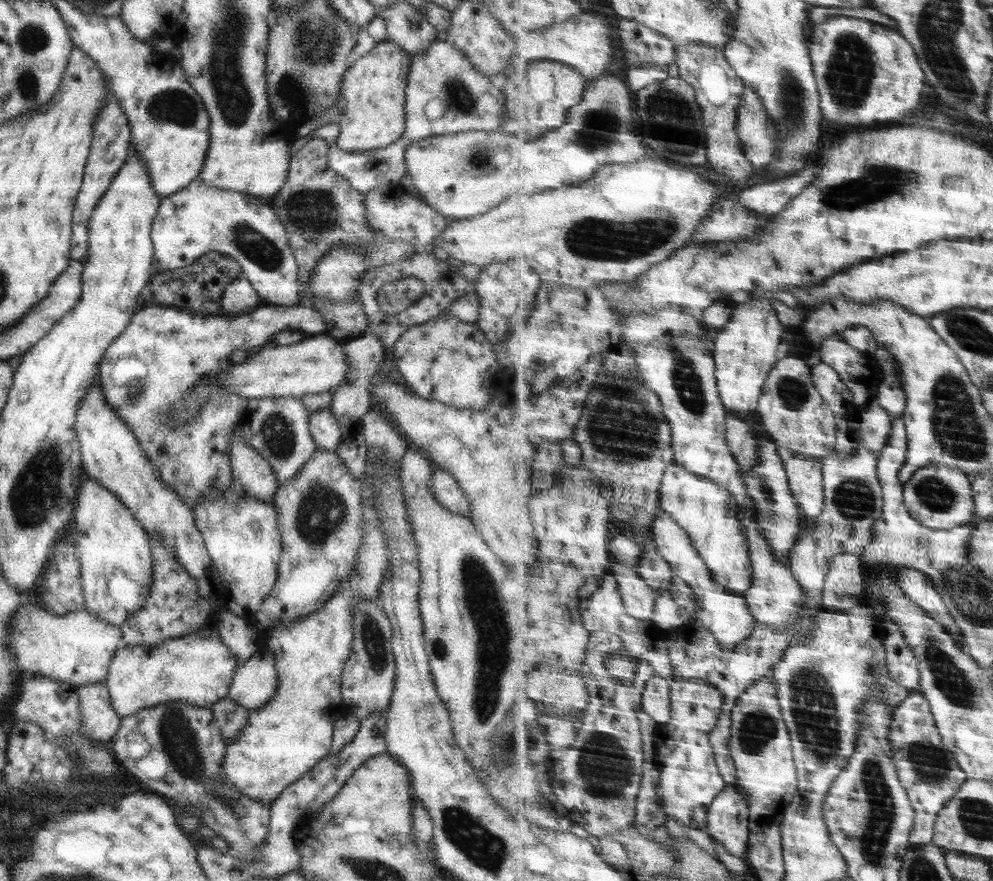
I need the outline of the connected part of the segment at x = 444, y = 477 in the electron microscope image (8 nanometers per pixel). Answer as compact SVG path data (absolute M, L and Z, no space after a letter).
M436 472L430 482L431 490L435 493L437 500L450 512L459 515L470 516L470 502L466 494L460 489L458 481L448 472Z

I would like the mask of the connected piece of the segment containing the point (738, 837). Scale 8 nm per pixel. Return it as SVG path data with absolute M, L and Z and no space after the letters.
M736 784L728 786L718 796L709 812L709 834L726 845L730 853L746 856L750 846L750 803L744 792L738 790Z

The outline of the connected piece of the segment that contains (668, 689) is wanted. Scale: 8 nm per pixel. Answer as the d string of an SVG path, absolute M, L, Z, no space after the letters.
M657 673L654 674L644 690L643 709L661 726L665 726L672 720L672 691L672 680Z

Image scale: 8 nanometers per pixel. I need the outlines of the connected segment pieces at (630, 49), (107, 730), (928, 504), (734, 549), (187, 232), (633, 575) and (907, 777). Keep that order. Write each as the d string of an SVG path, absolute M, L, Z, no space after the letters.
M626 18L618 20L618 27L627 68L636 69L652 63L668 68L669 64L677 62L677 46L666 34Z
M96 681L96 683L76 687L76 694L78 694L80 716L82 716L82 721L80 721L82 736L86 736L90 742L94 743L115 741L116 731L121 725L121 718L113 708L110 691L108 691L105 681Z
M930 465L905 483L906 507L913 511L914 518L936 530L952 530L972 522L976 516L976 496L974 477L954 466Z
M674 464L665 473L661 508L670 513L692 535L698 551L706 559L716 581L745 594L754 586L754 562L746 525L738 519L739 503L722 483Z
M196 178L188 186L161 200L151 228L154 258L164 270L186 268L196 262L202 254L216 250L220 254L231 256L238 262L242 269L242 276L252 284L263 303L278 306L301 305L300 295L298 295L301 286L298 280L297 262L289 246L286 229L278 221L276 211L269 201L232 189L211 187Z
M615 561L611 568L614 568L612 575L618 579L626 610L630 616L650 623L657 632L654 615L656 615L657 600L661 593L651 587L636 569L618 561Z
M919 690L912 691L900 705L894 716L889 738L894 746L894 760L897 762L899 777L917 810L917 826L911 836L912 845L926 845L934 842L942 810L961 792L970 778L960 766L954 752L946 746L930 699Z

